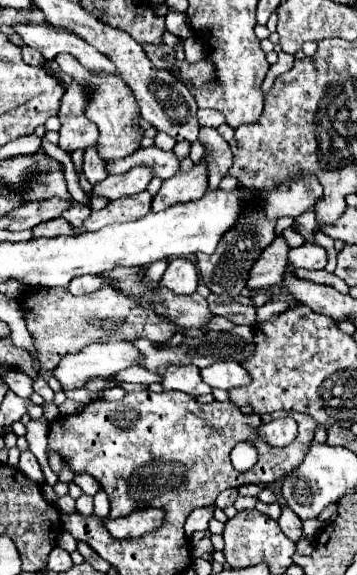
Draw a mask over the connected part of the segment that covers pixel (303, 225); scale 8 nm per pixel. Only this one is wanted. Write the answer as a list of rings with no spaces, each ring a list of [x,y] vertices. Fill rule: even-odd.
[[[313,211],[303,213],[301,217],[297,217],[295,219],[295,225],[297,225],[297,231],[303,235],[305,243],[315,243],[313,233],[317,231],[317,223],[315,223],[315,213]]]

